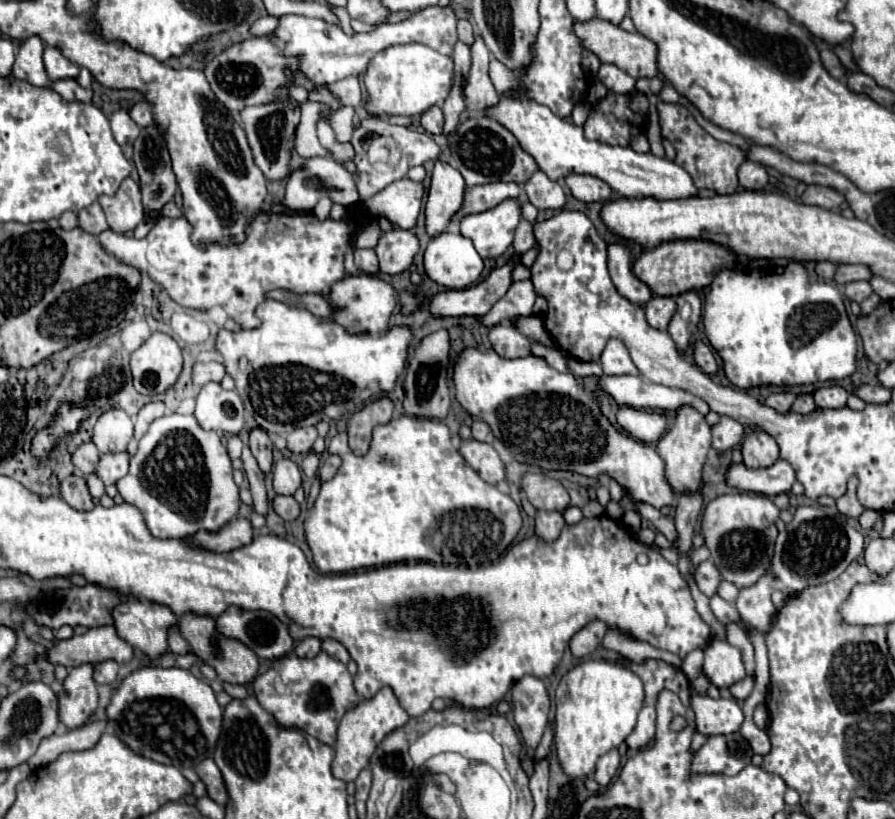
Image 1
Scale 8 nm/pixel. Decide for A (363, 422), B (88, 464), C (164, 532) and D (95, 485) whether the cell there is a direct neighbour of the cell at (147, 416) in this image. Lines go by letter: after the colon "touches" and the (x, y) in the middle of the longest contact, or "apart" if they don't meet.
A: apart
B: apart
C: touches (150, 426)
D: apart

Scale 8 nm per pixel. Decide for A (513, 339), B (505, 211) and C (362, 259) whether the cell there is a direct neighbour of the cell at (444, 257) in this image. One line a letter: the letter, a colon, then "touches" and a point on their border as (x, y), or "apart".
A: apart
B: touches (472, 243)
C: apart

